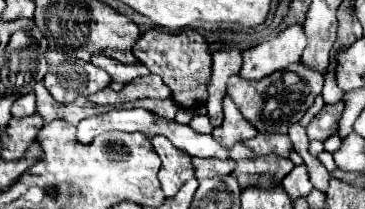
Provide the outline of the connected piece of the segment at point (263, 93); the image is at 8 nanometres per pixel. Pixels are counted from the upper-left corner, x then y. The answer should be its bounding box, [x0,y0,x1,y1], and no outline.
[228,60,324,132]

